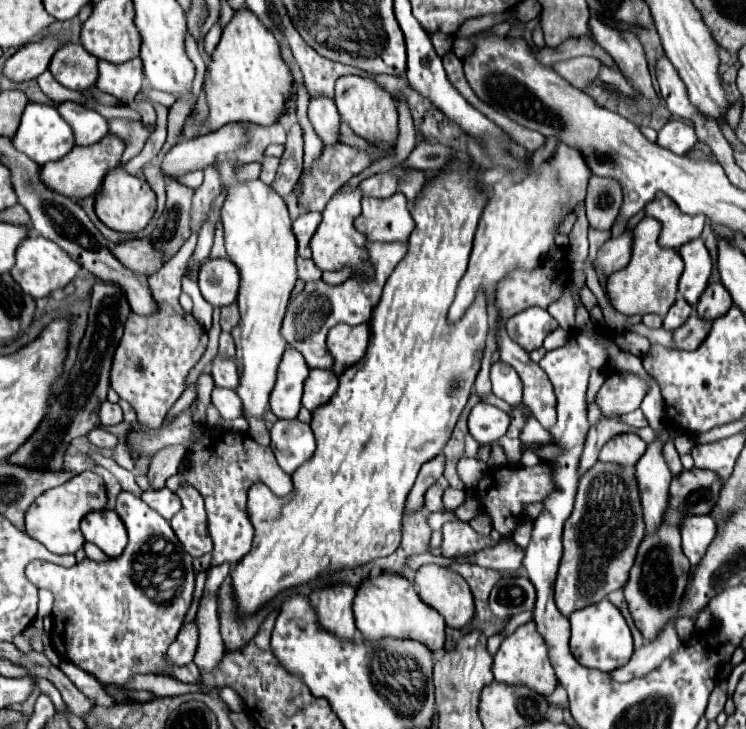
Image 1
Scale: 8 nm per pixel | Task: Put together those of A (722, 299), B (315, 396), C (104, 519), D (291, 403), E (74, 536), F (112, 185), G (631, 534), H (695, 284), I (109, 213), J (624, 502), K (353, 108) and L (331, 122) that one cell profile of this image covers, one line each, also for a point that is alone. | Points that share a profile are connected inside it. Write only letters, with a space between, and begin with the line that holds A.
A
B
C
D
E
F I
G J
H
K
L

